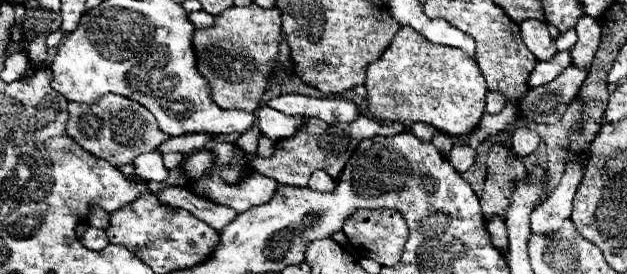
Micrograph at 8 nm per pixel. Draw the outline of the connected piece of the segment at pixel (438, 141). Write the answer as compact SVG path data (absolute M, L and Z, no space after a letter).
M436 132L436 136L432 138L432 142L434 142L434 146L446 156L448 154L448 150L452 148L452 138L448 136L448 134L442 134L442 132Z

